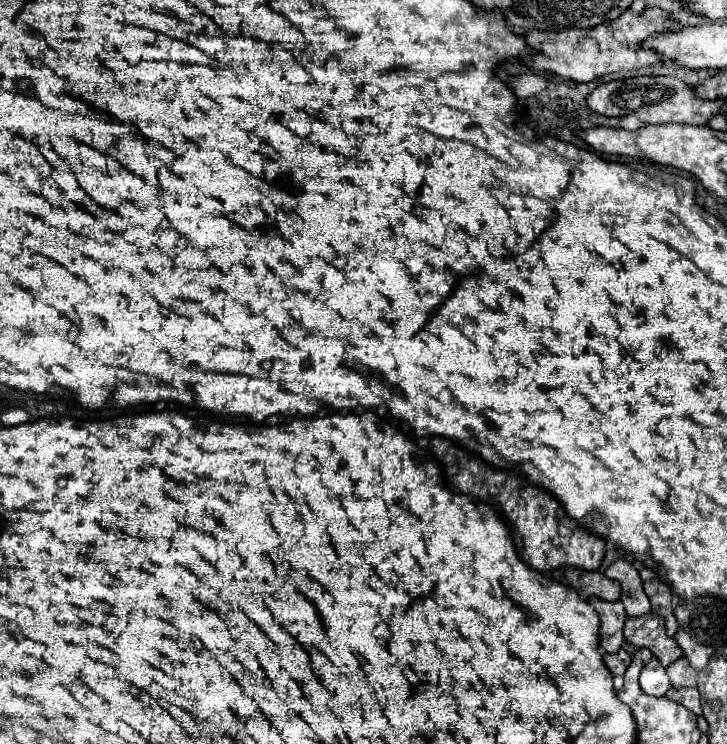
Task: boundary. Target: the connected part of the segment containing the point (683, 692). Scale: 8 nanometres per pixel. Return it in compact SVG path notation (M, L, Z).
M670 688L668 698L680 702L682 706L686 706L688 710L692 710L696 716L702 716L702 708L700 708L700 694L696 688Z

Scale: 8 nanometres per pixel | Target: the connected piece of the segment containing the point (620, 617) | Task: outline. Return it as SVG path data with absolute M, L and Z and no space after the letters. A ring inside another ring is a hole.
M590 598L588 600L594 610L600 616L600 646L608 652L608 654L616 654L622 644L624 644L624 634L622 634L622 626L626 620L626 612L622 602L606 602L600 598Z

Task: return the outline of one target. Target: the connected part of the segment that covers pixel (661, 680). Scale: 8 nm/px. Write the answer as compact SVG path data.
M656 658L646 662L646 666L644 666L642 674L640 674L640 688L648 696L664 696L670 686L672 684L668 680L668 674L666 674L664 666Z

